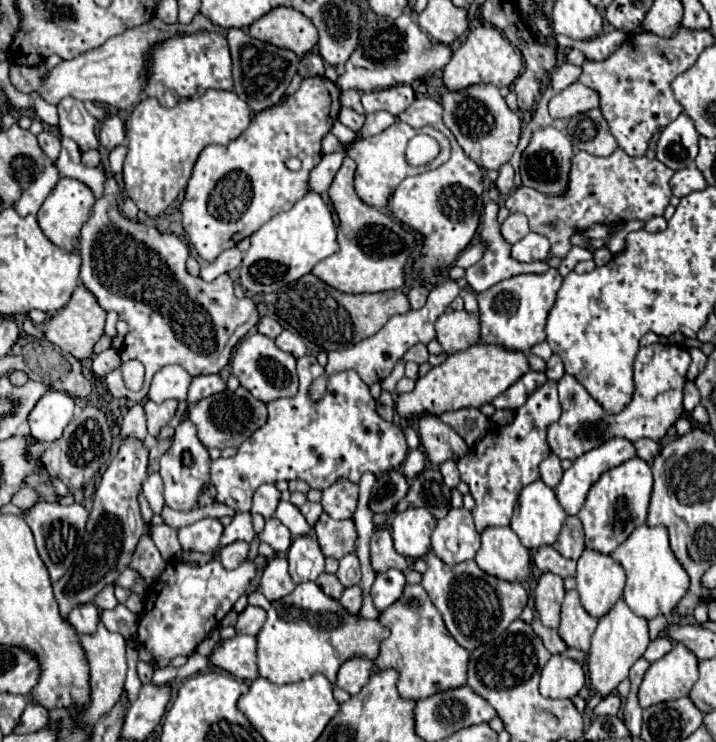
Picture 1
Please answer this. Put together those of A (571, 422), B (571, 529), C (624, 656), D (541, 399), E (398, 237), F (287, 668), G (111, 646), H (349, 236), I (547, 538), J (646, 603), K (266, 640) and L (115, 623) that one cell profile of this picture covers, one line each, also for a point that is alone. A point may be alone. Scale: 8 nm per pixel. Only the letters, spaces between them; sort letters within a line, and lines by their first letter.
A
B
C
D
E H
F K
G
I
J
L

